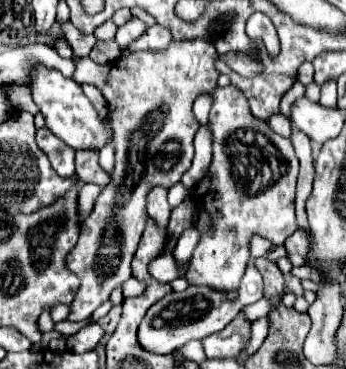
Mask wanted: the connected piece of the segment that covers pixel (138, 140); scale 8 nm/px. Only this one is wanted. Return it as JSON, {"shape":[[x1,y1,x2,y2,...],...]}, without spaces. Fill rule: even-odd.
{"shape":[[207,41,183,47,179,55,185,59,177,59,177,53,173,53,171,47,179,45,169,45,165,51,157,53,131,53,129,57,115,59,107,65,97,65,89,57,77,61,77,71,73,79,77,83,95,85,107,99,109,119,115,131,117,157,115,169,111,173,113,181,101,191,99,199,95,201,93,213,85,219,81,227,81,235,75,249,67,255,67,269,75,273,81,281,79,289,75,291,73,303,69,305,69,321,87,319,101,303,109,299,115,287,119,287,131,277,129,265,147,217,145,195,155,185,169,187,179,183,181,175,191,167,193,137,199,129,199,121,193,119,191,107,197,95,201,95,201,81,209,81,209,91,217,87,219,73,215,69,215,63,219,57,215,47],[181,61,187,61,187,65,185,71,181,69,177,75,175,65],[155,111,163,113,163,119,161,115,157,115,159,119,149,119],[105,233,113,233,119,241,119,247,103,247]]}

